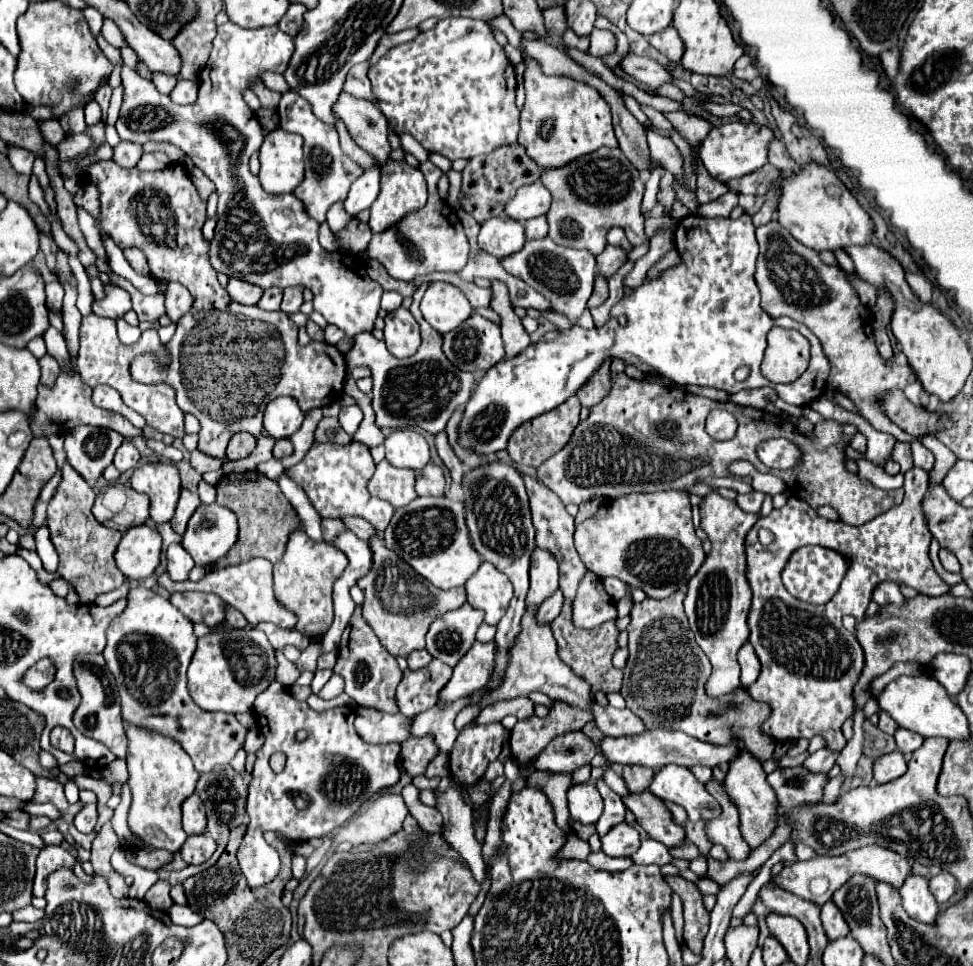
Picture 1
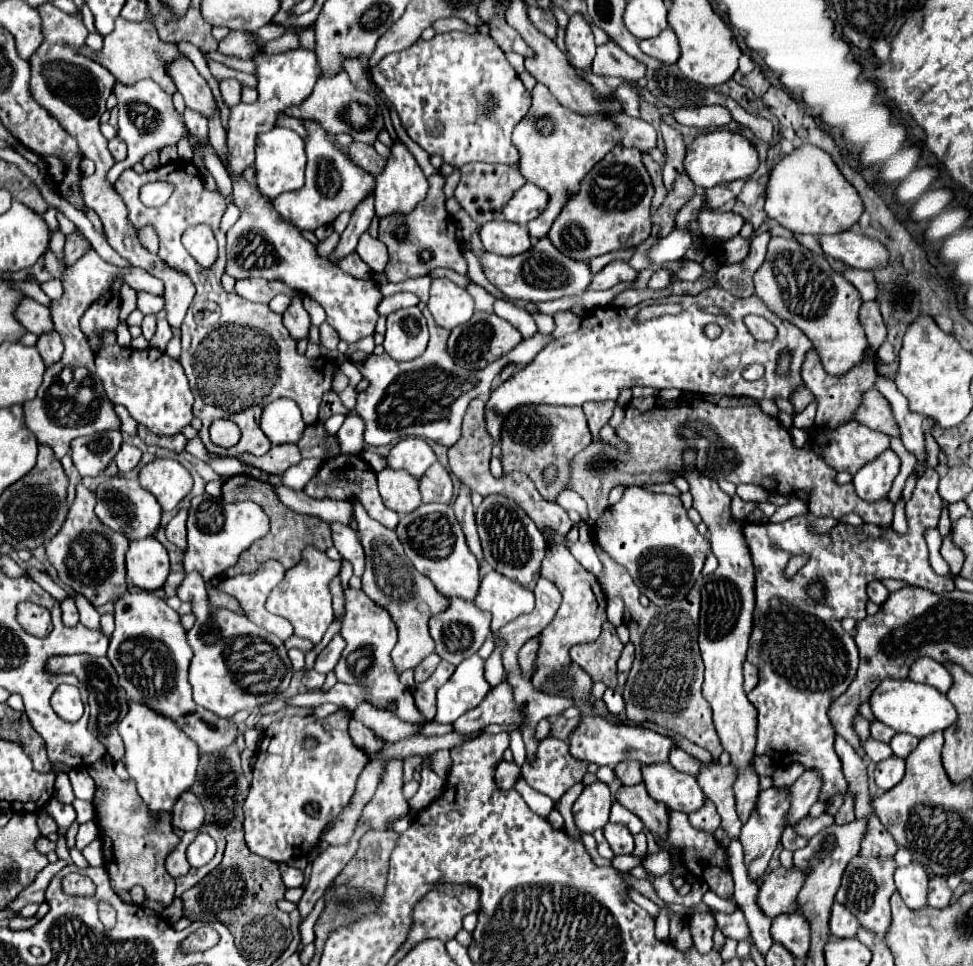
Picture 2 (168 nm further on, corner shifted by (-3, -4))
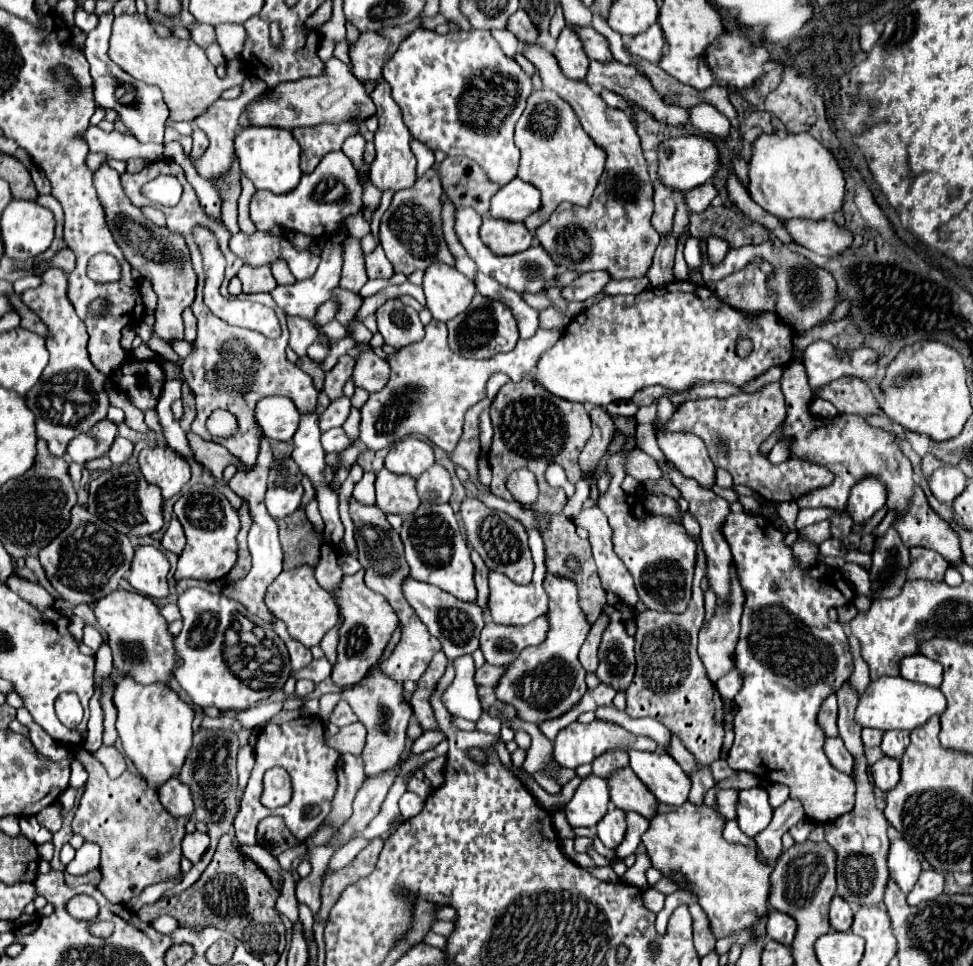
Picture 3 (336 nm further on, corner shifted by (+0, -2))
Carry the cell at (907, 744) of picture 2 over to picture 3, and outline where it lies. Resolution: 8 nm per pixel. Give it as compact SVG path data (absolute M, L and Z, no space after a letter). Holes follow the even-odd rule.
M892 730L892 732L884 732L884 738L882 738L882 752L888 756L888 758L896 758L900 760L902 758L902 752L906 750L910 738L908 738L908 732L900 732L900 730Z

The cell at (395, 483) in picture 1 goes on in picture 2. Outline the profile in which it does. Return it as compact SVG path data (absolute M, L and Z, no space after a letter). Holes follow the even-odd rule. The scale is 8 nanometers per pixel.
M385 468L377 472L377 484L379 484L379 494L383 498L383 504L395 510L397 514L409 514L421 504L417 480L403 470Z

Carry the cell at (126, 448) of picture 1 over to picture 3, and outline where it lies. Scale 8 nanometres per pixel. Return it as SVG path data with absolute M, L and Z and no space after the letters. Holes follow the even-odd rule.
M116 436L114 444L112 444L110 450L108 450L108 458L112 460L112 464L122 464L122 462L126 462L128 456L132 454L132 448L134 448L134 444L132 444L130 440Z

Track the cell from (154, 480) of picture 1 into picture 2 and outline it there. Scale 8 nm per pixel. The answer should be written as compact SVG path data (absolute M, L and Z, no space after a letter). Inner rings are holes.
M157 458L139 470L139 484L157 498L163 512L169 512L191 492L193 478L177 460Z

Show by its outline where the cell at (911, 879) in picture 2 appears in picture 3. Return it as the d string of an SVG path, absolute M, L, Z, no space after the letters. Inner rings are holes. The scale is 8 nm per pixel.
M902 838L890 840L888 868L890 868L890 876L898 882L898 886L904 892L912 890L912 884L916 884L916 880L920 876L920 870L922 870L914 850Z

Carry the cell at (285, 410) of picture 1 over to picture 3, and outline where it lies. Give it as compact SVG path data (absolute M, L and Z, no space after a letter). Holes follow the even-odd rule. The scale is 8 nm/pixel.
M268 396L256 404L256 422L270 440L290 442L298 428L300 412L286 396Z

